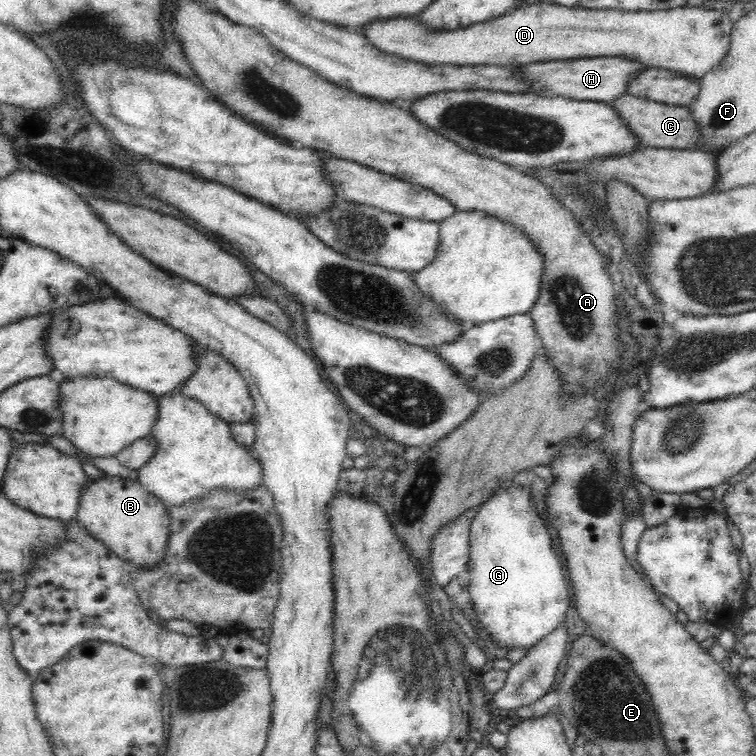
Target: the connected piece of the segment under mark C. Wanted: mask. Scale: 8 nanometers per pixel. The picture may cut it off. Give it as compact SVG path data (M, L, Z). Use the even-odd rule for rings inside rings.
M631 94L614 98L608 105L622 117L624 125L628 125L643 147L696 150L700 146L700 127L685 106L667 105Z

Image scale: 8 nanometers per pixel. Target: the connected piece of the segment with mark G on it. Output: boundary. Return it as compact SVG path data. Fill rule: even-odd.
M505 484L500 490L493 491L486 500L484 500L478 507L477 513L474 517L473 523L471 524L471 541L468 548L468 566L467 571L470 574L467 582L467 592L470 598L470 604L472 613L476 613L476 621L480 623L480 629L484 633L488 633L488 637L498 643L500 647L506 649L518 649L533 647L537 642L546 638L548 634L555 631L560 624L564 622L566 614L568 614L568 608L570 608L570 594L568 594L568 584L566 578L562 573L562 562L558 560L558 556L554 553L552 548L552 540L550 530L545 524L545 521L540 517L540 514L536 511L532 500L530 499L530 489L527 488L507 488L509 484Z

